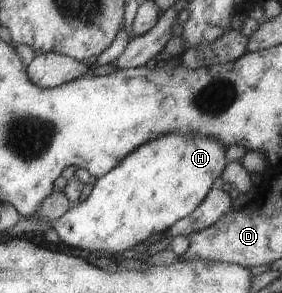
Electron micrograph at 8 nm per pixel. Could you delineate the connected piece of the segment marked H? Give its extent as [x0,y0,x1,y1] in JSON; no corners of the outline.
[53,133,226,254]

